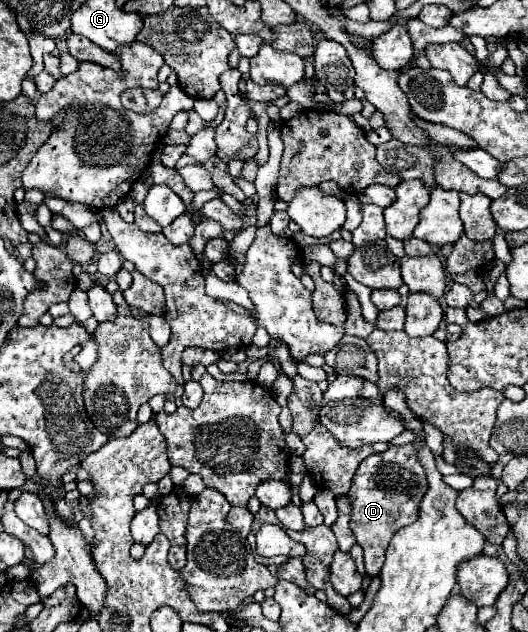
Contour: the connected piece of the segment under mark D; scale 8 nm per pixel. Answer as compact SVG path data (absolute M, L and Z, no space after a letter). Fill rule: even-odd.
M413 445L389 447L385 453L367 457L357 473L353 475L353 483L349 489L351 503L351 531L355 541L365 551L365 571L369 577L375 577L385 563L385 549L393 537L393 533L417 519L419 503L413 503L413 495L427 493L425 469L417 459L417 449Z

